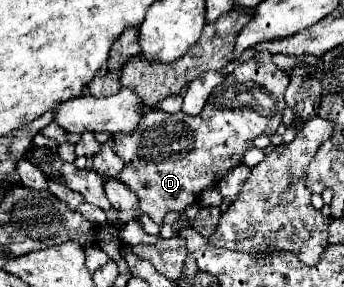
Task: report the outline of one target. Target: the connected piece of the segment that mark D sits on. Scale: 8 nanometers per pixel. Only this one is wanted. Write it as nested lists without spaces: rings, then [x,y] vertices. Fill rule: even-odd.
[[[259,52],[257,58],[247,60],[245,64],[237,66],[237,72],[229,74],[223,84],[219,84],[201,114],[185,116],[181,112],[167,114],[163,110],[149,110],[143,120],[139,122],[135,134],[115,134],[113,136],[113,150],[117,156],[125,160],[125,168],[121,172],[121,182],[127,184],[141,200],[139,208],[147,214],[153,222],[163,224],[163,218],[169,210],[185,210],[189,204],[199,200],[199,194],[215,186],[229,168],[241,164],[245,150],[253,146],[253,140],[261,134],[273,136],[281,124],[281,116],[285,112],[285,90],[289,86],[289,74],[271,60],[269,52]]]

